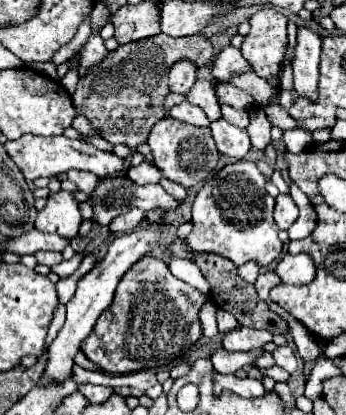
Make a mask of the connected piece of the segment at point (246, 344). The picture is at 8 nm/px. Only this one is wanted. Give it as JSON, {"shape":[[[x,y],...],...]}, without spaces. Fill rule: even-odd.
{"shape":[[[240,326],[224,334],[222,346],[230,352],[248,352],[264,346],[270,340],[272,340],[272,334],[268,330],[252,330],[252,328]]]}

